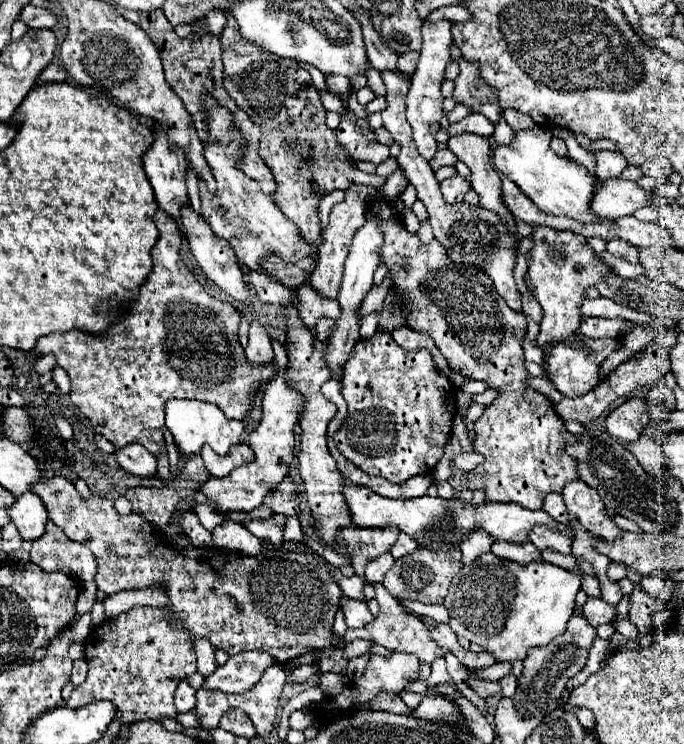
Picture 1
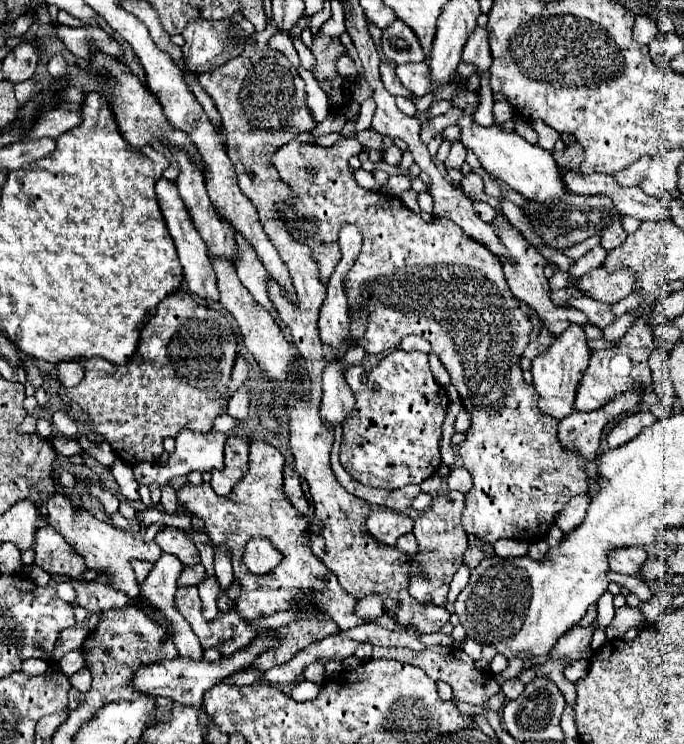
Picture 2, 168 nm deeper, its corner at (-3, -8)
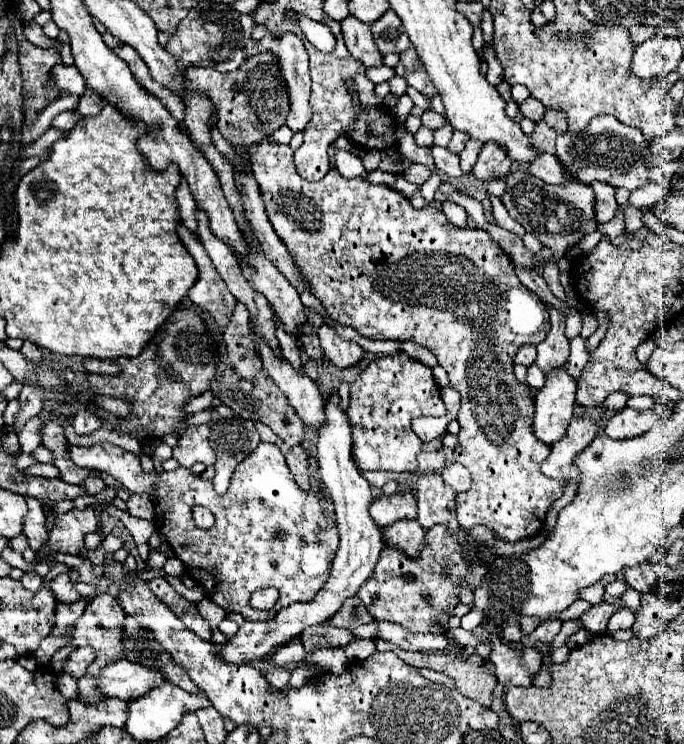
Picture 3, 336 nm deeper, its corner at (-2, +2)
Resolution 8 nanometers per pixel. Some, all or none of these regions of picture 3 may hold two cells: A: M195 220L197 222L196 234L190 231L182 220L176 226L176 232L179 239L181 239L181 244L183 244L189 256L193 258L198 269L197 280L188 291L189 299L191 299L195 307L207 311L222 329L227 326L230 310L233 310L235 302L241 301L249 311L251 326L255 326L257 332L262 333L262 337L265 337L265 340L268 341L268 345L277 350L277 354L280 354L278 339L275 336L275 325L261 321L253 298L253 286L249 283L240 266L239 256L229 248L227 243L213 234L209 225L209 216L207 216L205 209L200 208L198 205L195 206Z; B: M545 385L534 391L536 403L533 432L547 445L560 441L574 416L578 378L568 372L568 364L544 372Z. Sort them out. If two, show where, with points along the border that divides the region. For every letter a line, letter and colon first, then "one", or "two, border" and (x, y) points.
A: two, border (196, 233), (214, 268), (236, 300)
B: one

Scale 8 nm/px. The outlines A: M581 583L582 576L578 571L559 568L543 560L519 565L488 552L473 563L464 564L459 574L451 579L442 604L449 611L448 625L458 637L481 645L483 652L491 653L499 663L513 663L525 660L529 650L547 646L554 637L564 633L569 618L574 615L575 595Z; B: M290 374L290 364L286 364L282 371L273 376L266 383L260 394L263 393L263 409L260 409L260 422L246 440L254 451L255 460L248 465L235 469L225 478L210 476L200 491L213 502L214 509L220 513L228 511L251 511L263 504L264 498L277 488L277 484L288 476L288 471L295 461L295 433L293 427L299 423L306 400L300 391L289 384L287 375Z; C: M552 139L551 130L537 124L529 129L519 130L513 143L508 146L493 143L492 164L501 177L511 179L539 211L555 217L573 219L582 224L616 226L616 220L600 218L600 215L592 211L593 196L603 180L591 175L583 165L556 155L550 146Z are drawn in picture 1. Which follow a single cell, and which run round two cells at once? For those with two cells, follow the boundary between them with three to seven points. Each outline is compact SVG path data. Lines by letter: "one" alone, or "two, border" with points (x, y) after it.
A: one
B: one
C: one

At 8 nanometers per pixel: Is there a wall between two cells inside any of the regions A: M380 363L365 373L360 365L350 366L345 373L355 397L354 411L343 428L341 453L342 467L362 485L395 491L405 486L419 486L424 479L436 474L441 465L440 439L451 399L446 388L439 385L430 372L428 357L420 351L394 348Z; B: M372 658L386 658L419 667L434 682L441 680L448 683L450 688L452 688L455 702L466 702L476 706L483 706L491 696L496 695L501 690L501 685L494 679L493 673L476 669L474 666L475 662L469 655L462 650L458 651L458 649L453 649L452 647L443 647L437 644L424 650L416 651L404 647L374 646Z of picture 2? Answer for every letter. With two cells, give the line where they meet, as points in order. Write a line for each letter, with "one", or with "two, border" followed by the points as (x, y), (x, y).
A: one
B: one

